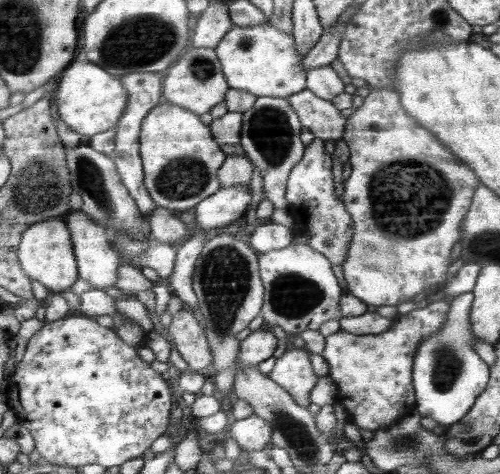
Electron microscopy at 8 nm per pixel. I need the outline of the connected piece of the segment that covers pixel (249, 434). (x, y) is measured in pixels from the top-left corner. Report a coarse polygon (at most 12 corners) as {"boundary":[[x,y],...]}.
{"boundary":[[253,414],[236,420],[231,439],[242,450],[268,450],[267,420]]}

